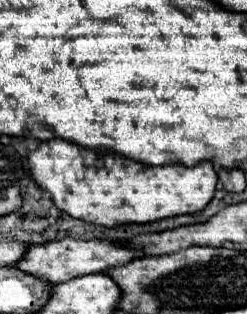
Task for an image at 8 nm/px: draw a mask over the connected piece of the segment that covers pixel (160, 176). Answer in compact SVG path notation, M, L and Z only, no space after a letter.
M57 137L41 141L39 147L27 155L27 159L31 177L51 195L57 209L103 227L115 227L121 223L151 223L161 217L201 211L211 201L217 185L217 173L209 161L195 167L147 167L143 163L107 153L105 167L97 167L95 151Z

